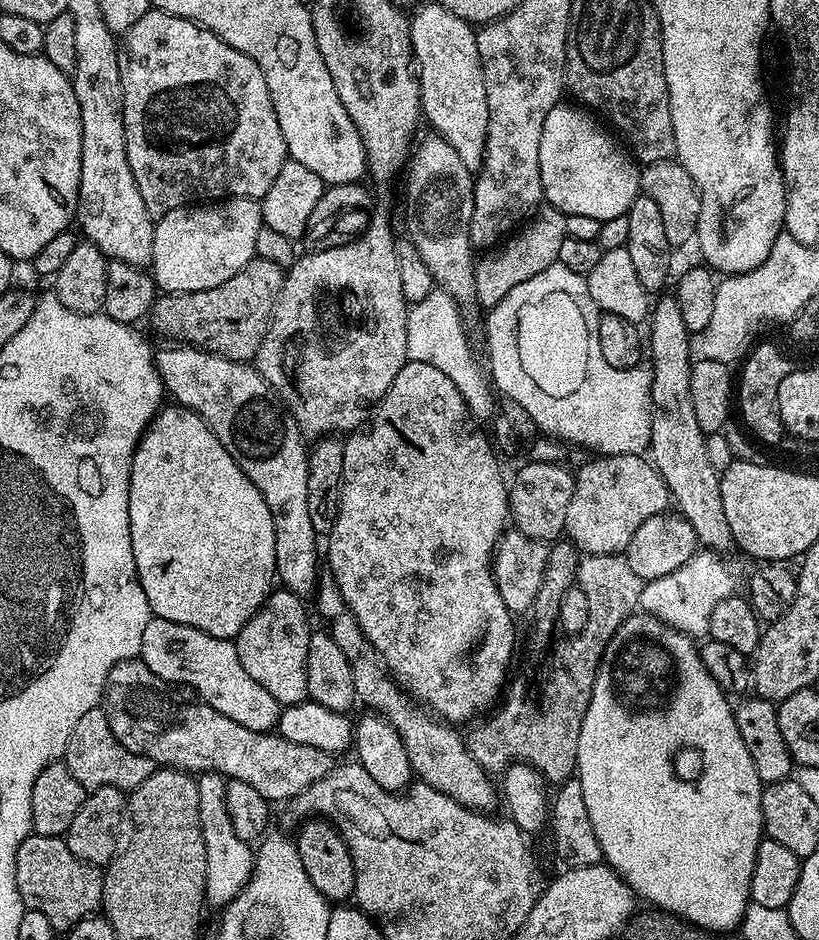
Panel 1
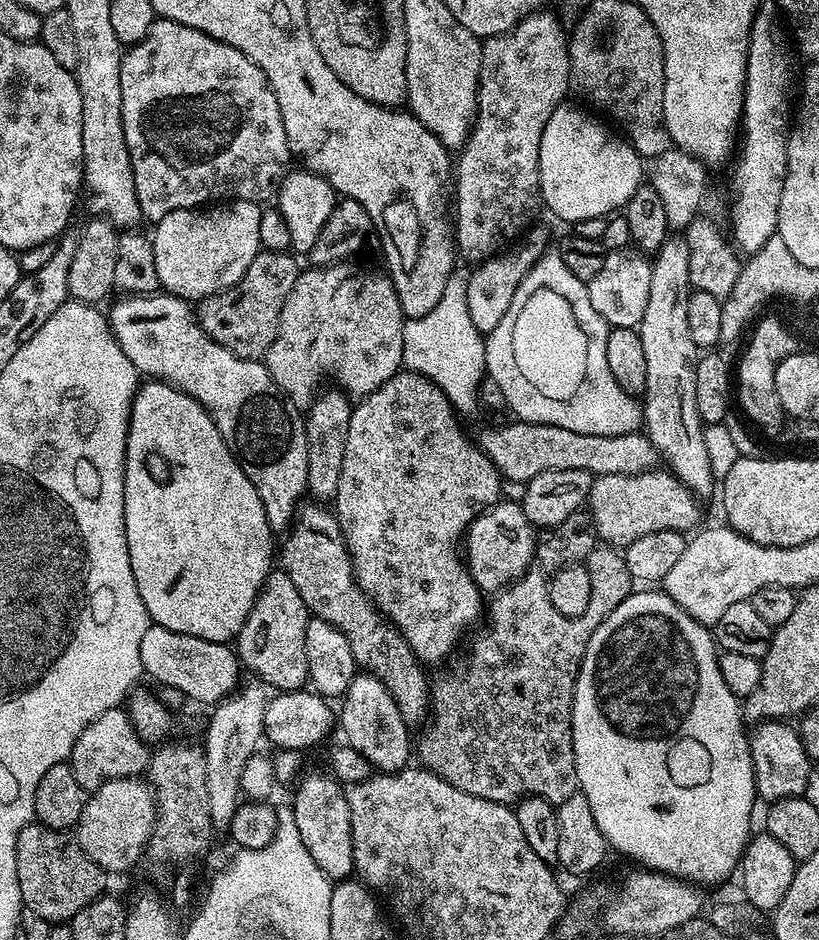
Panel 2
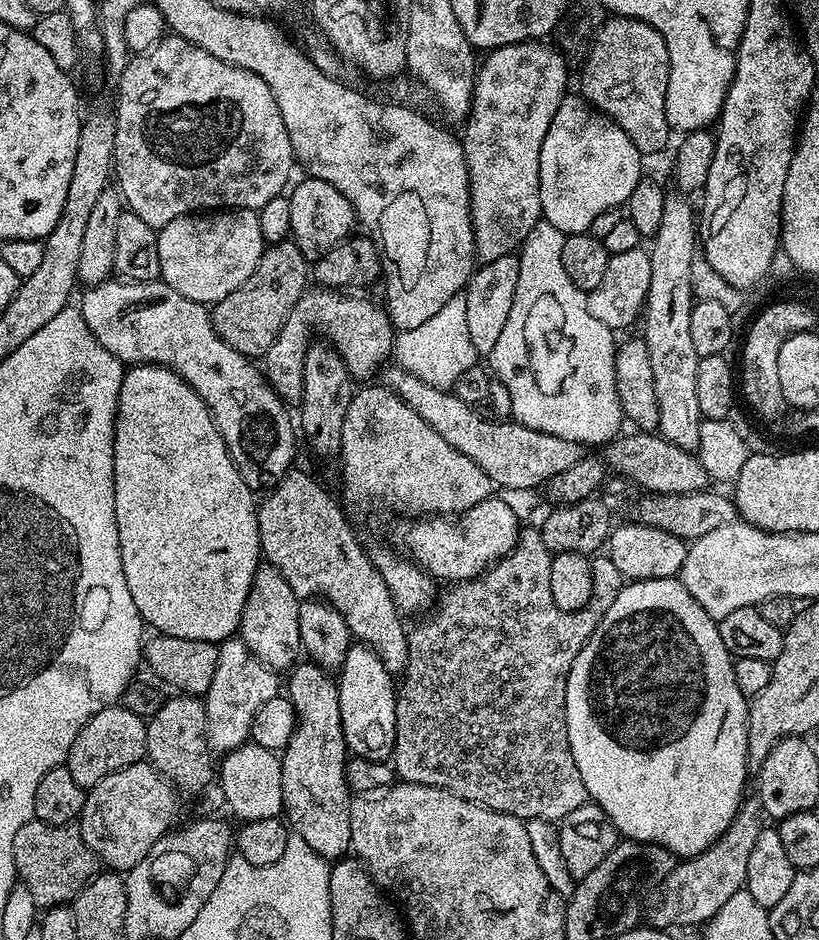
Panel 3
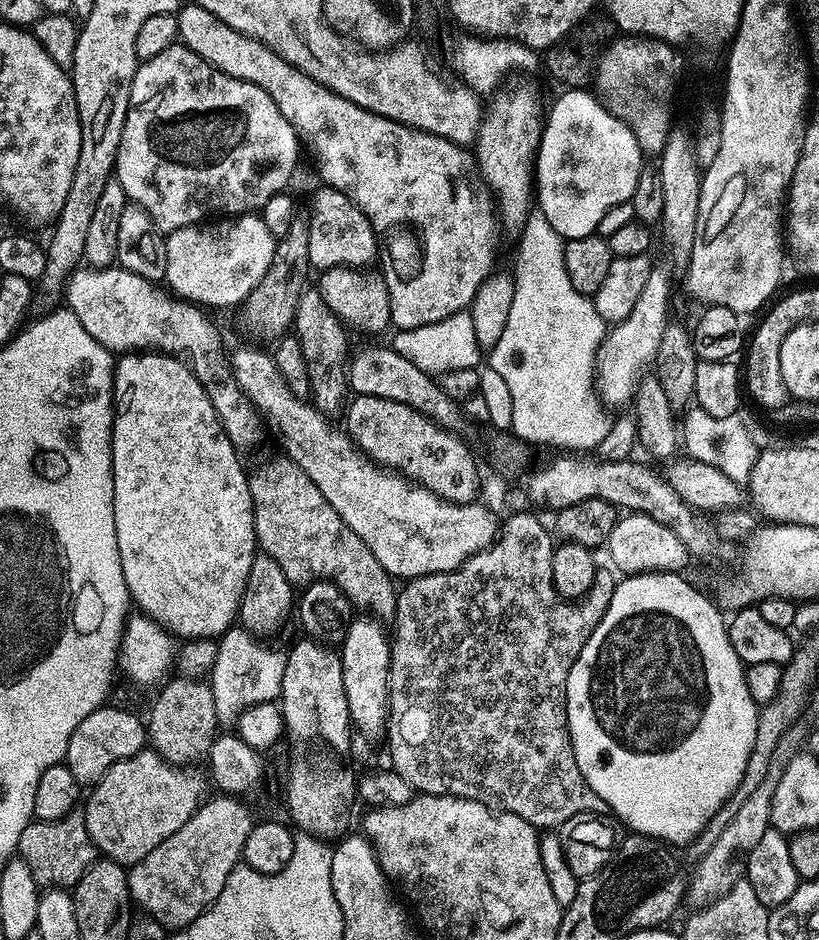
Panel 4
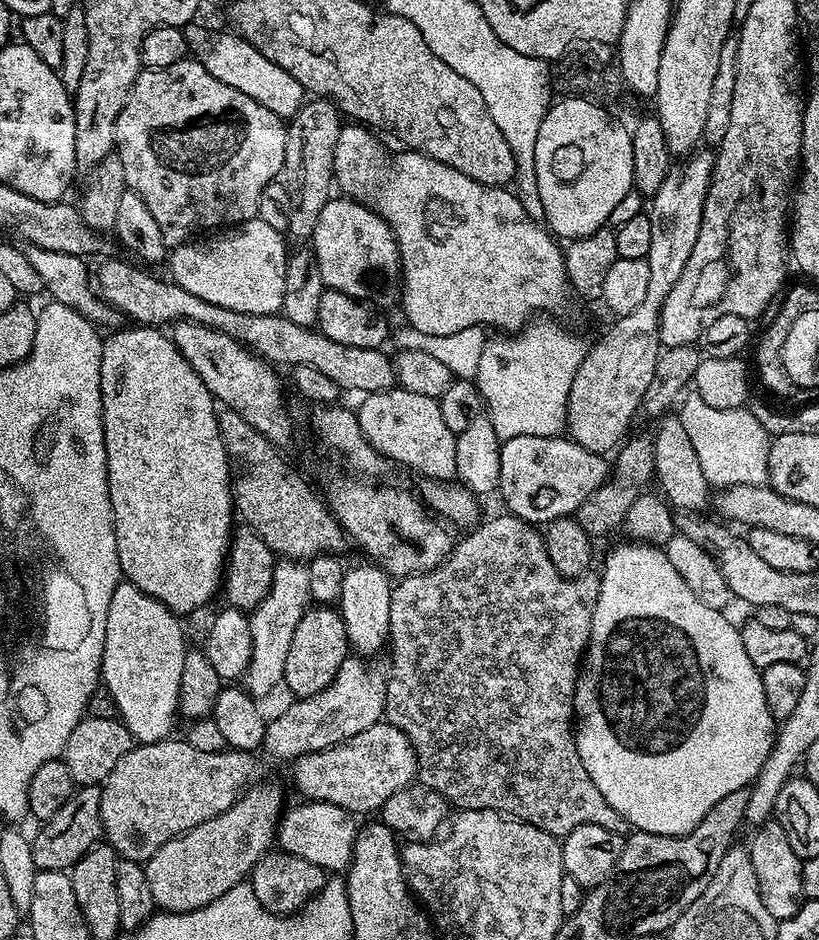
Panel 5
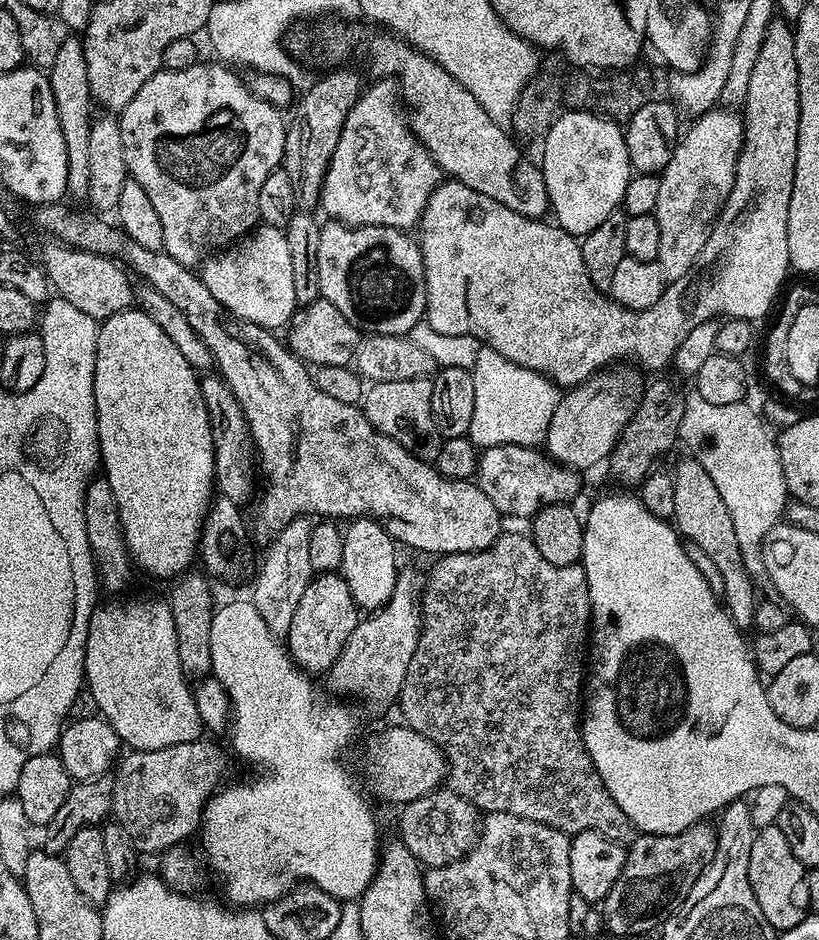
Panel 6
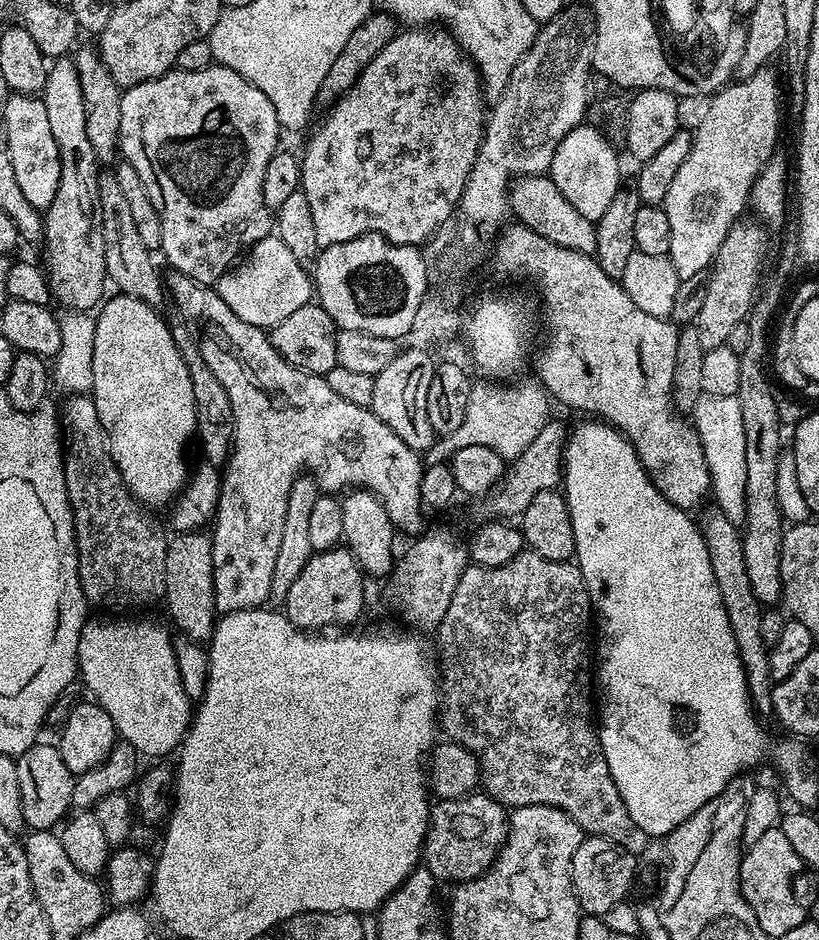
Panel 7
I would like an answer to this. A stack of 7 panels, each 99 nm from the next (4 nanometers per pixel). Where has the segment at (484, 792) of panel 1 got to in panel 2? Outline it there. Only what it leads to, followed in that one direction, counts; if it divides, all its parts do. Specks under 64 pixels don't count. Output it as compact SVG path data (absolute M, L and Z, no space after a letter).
M320 502L305 503L297 511L296 519L283 540L284 545L278 548L279 567L288 575L290 582L294 582L298 594L302 594L302 602L306 602L309 613L315 619L330 622L346 634L357 669L379 678L390 690L405 724L415 726L420 717L427 715L431 705L430 684L424 676L425 669L401 632L358 586L335 511Z

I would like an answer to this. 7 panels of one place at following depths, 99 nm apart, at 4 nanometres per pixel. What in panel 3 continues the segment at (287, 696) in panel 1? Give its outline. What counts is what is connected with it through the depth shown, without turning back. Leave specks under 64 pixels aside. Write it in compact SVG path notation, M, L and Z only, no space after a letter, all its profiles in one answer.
M267 562L261 563L254 574L254 582L242 610L238 636L261 662L277 674L291 669L301 659L302 645L298 624L301 603L301 597L290 590L290 582L282 578L279 570Z

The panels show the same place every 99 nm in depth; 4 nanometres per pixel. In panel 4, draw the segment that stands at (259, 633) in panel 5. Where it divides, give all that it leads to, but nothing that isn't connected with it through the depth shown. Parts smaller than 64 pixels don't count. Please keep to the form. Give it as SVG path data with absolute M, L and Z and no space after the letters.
M233 626L219 637L216 661L210 673L217 717L237 718L255 704L279 701L282 670L286 670L285 653L264 643L268 642L242 626Z

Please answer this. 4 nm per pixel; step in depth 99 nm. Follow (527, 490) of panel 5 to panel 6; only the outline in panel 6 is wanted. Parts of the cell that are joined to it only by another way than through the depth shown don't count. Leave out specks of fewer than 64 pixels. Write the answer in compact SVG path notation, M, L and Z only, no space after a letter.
M499 444L483 449L479 453L474 483L505 517L531 518L541 508L551 504L575 501L575 496L580 492L580 476L581 473L577 469L567 468L566 465L558 463L539 447L526 444Z

